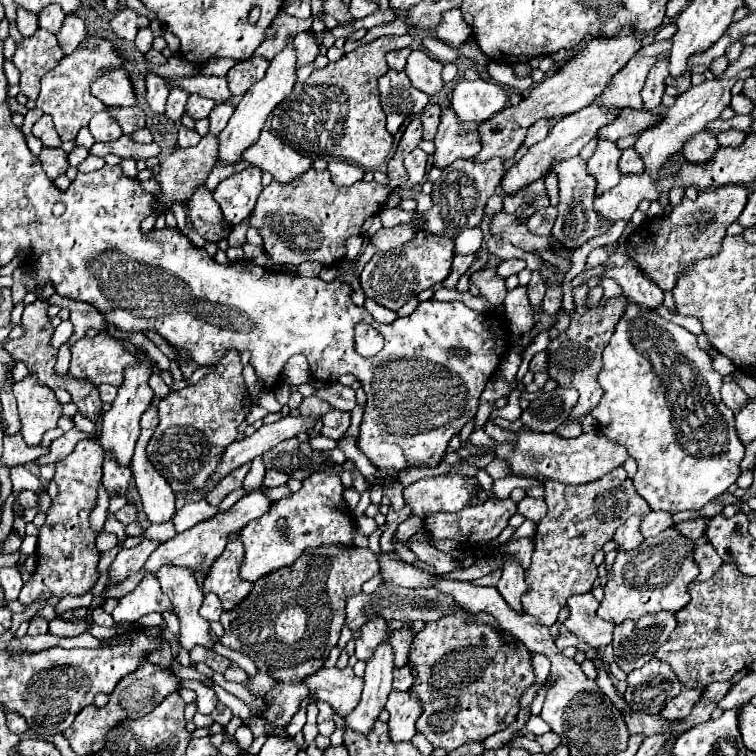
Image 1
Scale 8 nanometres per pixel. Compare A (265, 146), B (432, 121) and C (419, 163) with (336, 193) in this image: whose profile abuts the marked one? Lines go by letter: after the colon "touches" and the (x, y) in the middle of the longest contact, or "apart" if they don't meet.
A: touches (292, 178)
B: touches (420, 126)
C: touches (403, 164)

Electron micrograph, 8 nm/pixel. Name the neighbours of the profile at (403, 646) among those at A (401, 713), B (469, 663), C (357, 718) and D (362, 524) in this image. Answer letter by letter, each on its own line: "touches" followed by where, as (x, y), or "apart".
A: apart
B: touches (409, 649)
C: touches (393, 649)
D: apart

